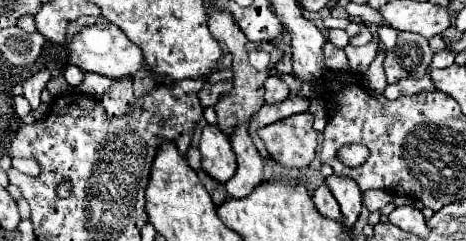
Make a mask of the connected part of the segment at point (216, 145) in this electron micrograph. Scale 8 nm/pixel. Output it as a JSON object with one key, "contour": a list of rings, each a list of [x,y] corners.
{"contour":[[[207,125],[203,129],[199,151],[203,157],[201,167],[207,175],[217,179],[219,183],[227,183],[235,175],[237,171],[235,153],[231,149],[229,137],[223,135],[223,131],[219,131],[217,125]]]}

